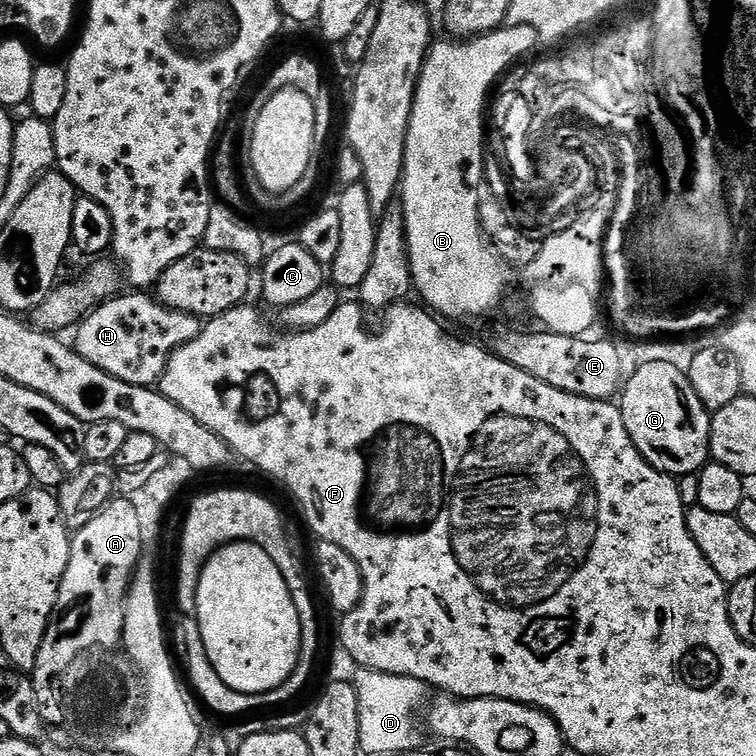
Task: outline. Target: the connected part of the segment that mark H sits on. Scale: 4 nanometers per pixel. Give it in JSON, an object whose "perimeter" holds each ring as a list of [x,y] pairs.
{"perimeter":[[[132,290],[129,293],[129,296],[117,294],[105,300],[75,325],[74,347],[78,355],[98,366],[98,370],[122,378],[122,382],[151,388],[159,385],[174,350],[198,338],[202,320],[194,314],[166,306],[147,291]]]}

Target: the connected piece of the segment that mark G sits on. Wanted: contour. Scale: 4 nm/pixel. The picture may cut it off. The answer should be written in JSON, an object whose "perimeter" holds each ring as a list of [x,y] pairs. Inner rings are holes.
{"perimeter":[[[669,362],[647,363],[626,380],[618,396],[618,407],[622,414],[622,422],[626,422],[626,434],[630,434],[642,458],[650,462],[650,466],[654,466],[659,472],[679,478],[699,473],[700,469],[709,463],[708,443],[712,418],[708,409],[702,406],[702,402],[694,394],[687,372],[670,366]]]}

